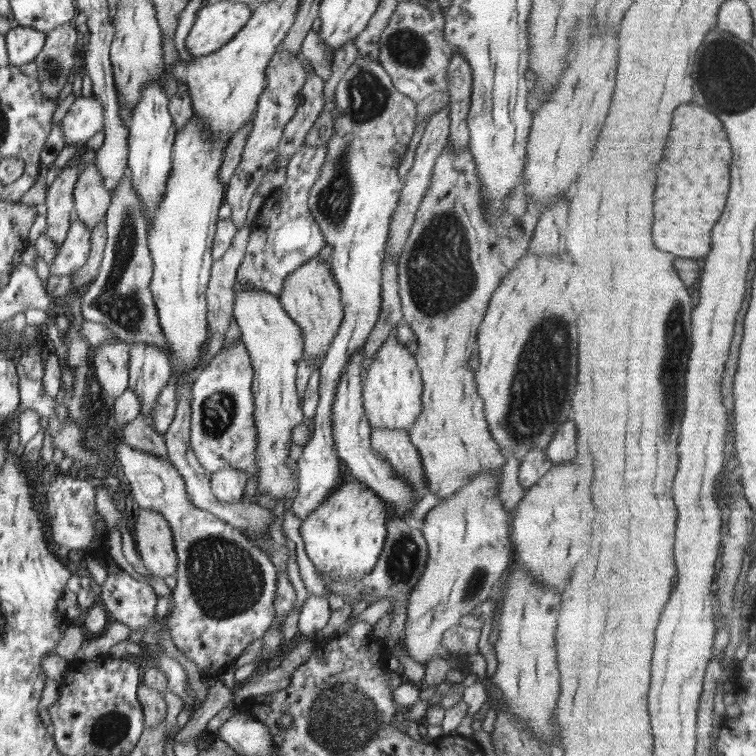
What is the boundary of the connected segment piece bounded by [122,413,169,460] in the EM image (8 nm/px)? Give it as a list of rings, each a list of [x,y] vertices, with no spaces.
[[[139,413],[130,424],[122,428],[122,438],[134,450],[150,452],[160,458],[168,458],[165,438],[152,427],[151,420]]]

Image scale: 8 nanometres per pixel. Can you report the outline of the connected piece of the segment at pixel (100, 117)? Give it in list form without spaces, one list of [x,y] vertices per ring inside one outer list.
[[[96,94],[76,98],[61,120],[65,146],[76,146],[82,151],[84,145],[96,132],[104,130],[104,108]]]

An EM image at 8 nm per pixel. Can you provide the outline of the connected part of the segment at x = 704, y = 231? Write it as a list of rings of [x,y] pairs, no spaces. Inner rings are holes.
[[[696,100],[692,104],[680,106],[676,110],[672,140],[668,152],[660,164],[660,188],[658,188],[658,222],[656,222],[656,242],[662,250],[674,252],[678,257],[707,258],[714,251],[714,230],[728,209],[728,200],[732,192],[732,170],[735,159],[735,148],[730,139],[721,115],[700,106]]]

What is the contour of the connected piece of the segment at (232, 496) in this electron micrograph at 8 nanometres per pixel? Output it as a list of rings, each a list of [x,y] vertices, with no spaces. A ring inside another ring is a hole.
[[[224,467],[210,474],[214,496],[222,502],[234,503],[244,496],[249,474],[234,467]]]

